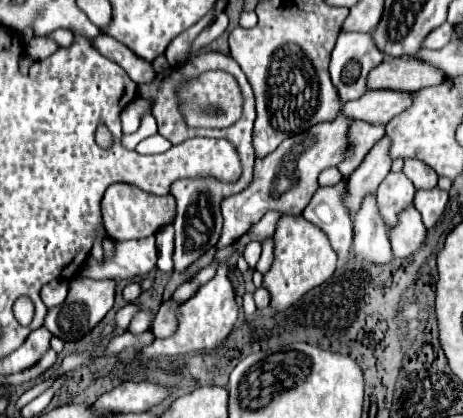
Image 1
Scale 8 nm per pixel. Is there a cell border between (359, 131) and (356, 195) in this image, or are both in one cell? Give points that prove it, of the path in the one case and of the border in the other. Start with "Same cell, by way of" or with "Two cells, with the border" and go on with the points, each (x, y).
Two cells, with the border (348, 178), (354, 173), (354, 170), (358, 169), (358, 166), (361, 166), (362, 160), (364, 160), (366, 154), (370, 153), (376, 142), (385, 135)

